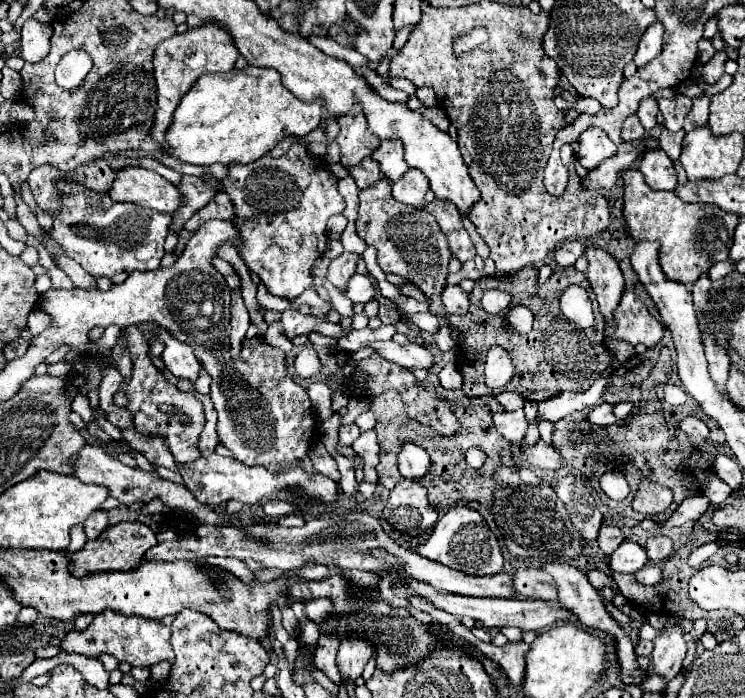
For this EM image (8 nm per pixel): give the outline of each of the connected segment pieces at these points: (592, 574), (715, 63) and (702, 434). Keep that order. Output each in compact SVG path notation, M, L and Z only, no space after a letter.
M587 570L586 575L590 584L597 590L608 585L612 588L618 588L618 585L614 579L612 577L608 577L608 575L603 571L600 572L598 570Z
M726 45L722 51L716 51L714 57L704 65L704 69L702 69L702 79L706 79L708 83L716 83L716 81L724 75L724 63L726 63L726 59L728 59L726 49L728 49L728 45Z
M684 417L682 421L680 421L680 429L692 439L692 441L704 441L704 439L708 439L708 427L706 427L706 423L702 421L702 419L698 419L698 417Z

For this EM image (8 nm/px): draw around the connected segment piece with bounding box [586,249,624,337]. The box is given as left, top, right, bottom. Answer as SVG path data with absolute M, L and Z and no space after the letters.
M588 249L588 281L592 289L596 289L596 301L600 305L600 313L606 317L606 337L612 335L610 323L612 323L612 311L616 309L620 295L624 291L624 279L622 271L612 255L608 255L602 249Z

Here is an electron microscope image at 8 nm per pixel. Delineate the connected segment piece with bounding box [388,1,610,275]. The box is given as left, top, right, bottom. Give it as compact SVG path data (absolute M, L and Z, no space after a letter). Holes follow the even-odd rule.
M480 1L480 3L474 3L474 5L468 5L468 7L456 7L456 9L436 9L428 3L424 3L422 7L422 19L420 23L416 25L416 29L410 33L410 39L408 43L402 47L402 51L390 59L390 71L388 71L388 79L394 79L394 77L406 77L408 81L412 81L416 87L430 87L434 89L438 101L442 103L442 107L446 109L448 113L448 119L450 123L458 129L458 147L460 147L460 153L464 157L464 163L468 165L470 169L470 177L472 181L476 183L476 187L480 189L480 199L482 203L474 203L470 207L470 213L468 213L468 219L476 225L480 237L486 241L486 245L490 247L490 259L496 263L496 269L498 273L502 275L510 275L510 273L516 273L520 271L522 267L526 265L532 265L532 263L538 263L542 259L548 257L548 253L552 253L558 245L562 245L564 241L568 239L584 239L584 237L594 237L598 233L602 233L608 225L610 225L610 213L608 213L608 201L598 195L598 193L586 193L582 195L580 193L580 177L575 171L571 172L569 182L566 187L566 191L556 197L556 195L550 195L544 185L542 185L542 173L544 173L544 165L548 161L548 155L552 151L552 141L554 141L554 135L566 125L566 123L572 123L578 115L578 111L574 109L568 109L568 111L560 111L556 109L554 105L554 87L558 85L558 65L554 63L554 59L550 59L548 55L544 55L544 47L542 47L542 37L548 29L548 13L540 13L540 15L534 15L528 7L514 7L514 5L504 5L504 3L498 3L498 1ZM472 27L484 27L488 31L488 43L480 45L476 51L470 51L468 55L452 55L452 43L460 37L460 35L468 35L468 31L472 31Z

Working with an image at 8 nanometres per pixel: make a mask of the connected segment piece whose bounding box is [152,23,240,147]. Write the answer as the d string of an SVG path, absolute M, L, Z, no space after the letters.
M208 23L208 27L194 27L184 33L172 35L172 39L162 41L154 51L154 77L158 85L158 111L154 119L152 137L164 147L164 131L172 123L172 113L178 107L182 95L196 83L200 75L218 73L234 69L240 53L232 47L232 39L228 39L228 31L224 27L216 27L216 23Z

